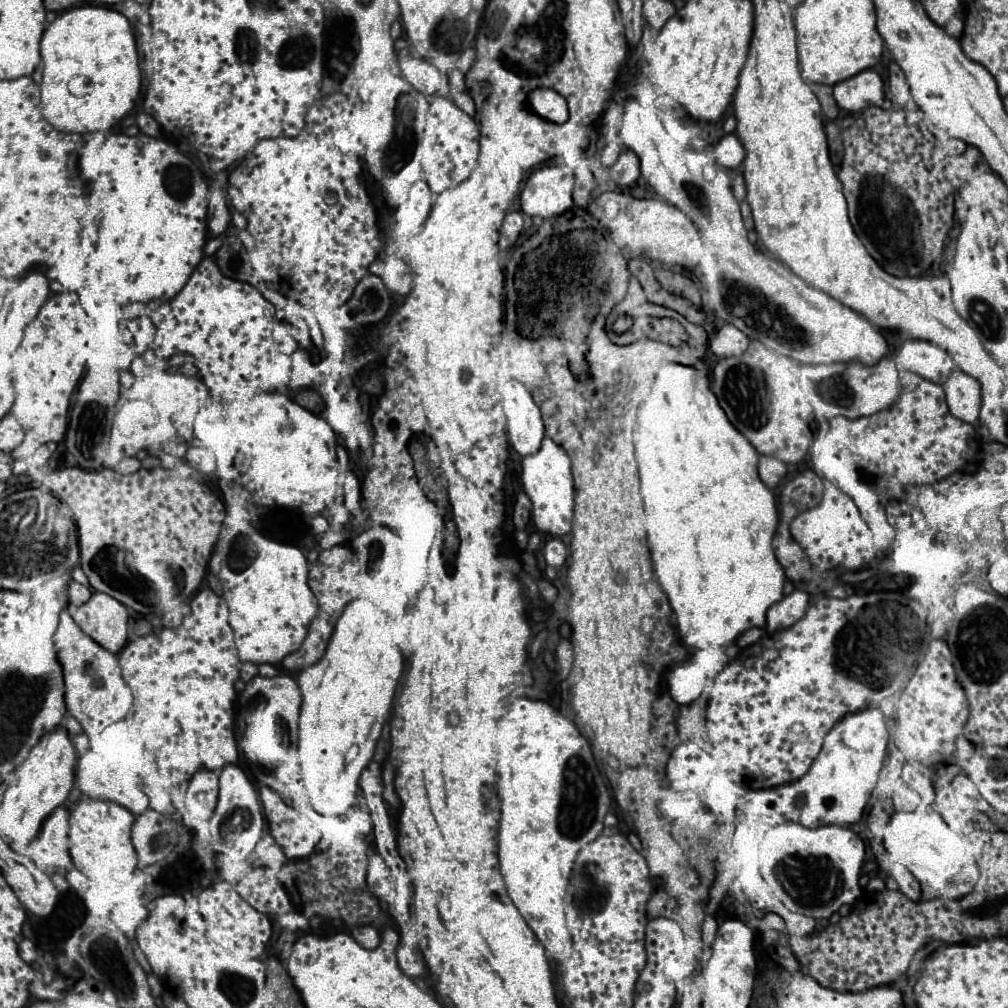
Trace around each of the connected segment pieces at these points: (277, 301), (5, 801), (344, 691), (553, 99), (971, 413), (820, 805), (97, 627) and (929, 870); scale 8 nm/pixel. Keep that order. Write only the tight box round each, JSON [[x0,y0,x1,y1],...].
[[256,285,287,309],[2,725,76,845],[300,599,404,815],[528,87,568,123],[942,369,982,423],[764,709,888,827],[72,591,128,653],[884,811,962,889]]

